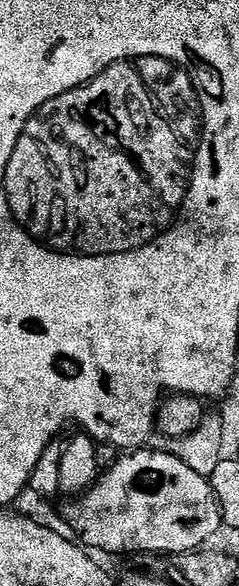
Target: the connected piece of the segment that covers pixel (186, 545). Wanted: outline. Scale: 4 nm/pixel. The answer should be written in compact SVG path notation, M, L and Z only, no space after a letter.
M133 450L103 471L84 495L69 501L72 503L65 508L64 518L71 533L92 552L190 554L222 530L220 505L212 496L212 483L200 474L197 467L182 464L166 452Z

